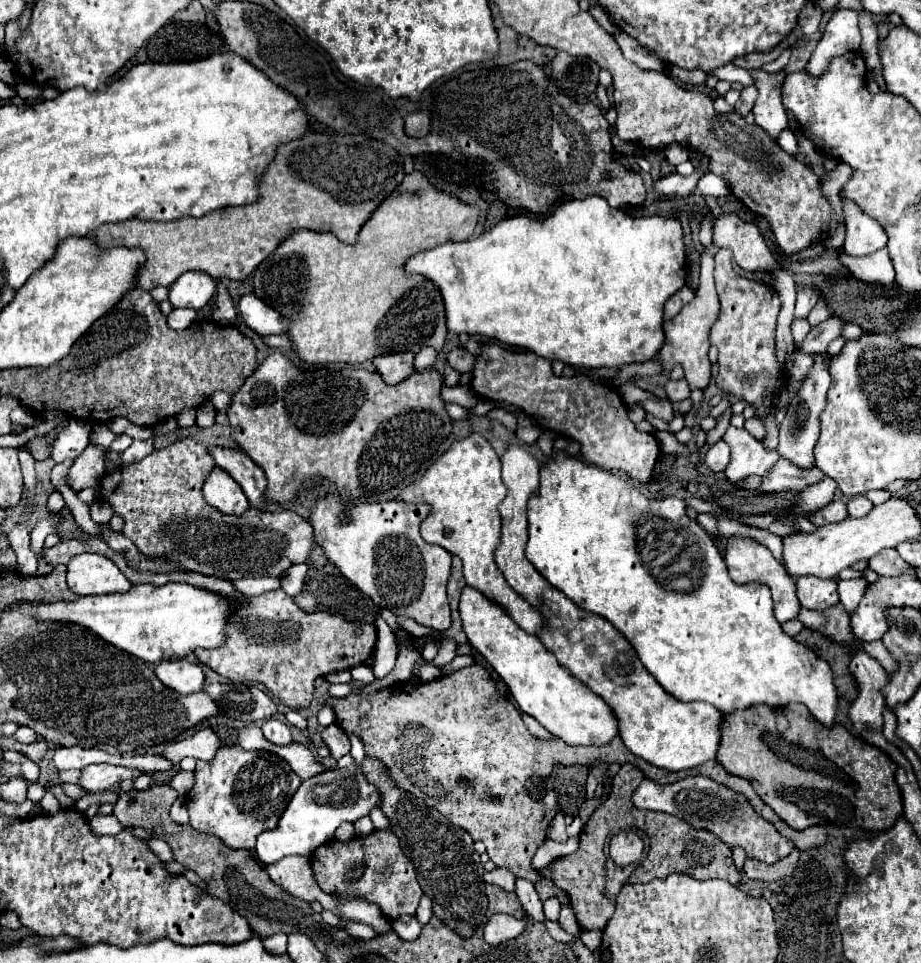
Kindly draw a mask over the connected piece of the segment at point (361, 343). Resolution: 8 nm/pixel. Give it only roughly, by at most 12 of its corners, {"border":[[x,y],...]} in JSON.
{"border":[[406,175],[354,245],[298,229],[254,271],[302,363],[442,349],[404,261],[478,209]]}

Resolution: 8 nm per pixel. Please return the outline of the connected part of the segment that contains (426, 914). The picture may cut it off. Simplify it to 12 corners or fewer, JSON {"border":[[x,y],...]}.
{"border":[[426,895],[416,913],[422,925],[432,917],[432,903]]}

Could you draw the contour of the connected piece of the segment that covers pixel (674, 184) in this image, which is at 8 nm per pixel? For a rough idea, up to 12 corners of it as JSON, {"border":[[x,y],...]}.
{"border":[[672,173],[654,181],[654,191],[662,199],[686,197],[700,179]]}

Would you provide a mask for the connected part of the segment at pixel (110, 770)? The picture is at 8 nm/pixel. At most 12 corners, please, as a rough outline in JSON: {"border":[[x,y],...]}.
{"border":[[88,765],[80,771],[84,791],[108,791],[144,771],[116,765]]}

